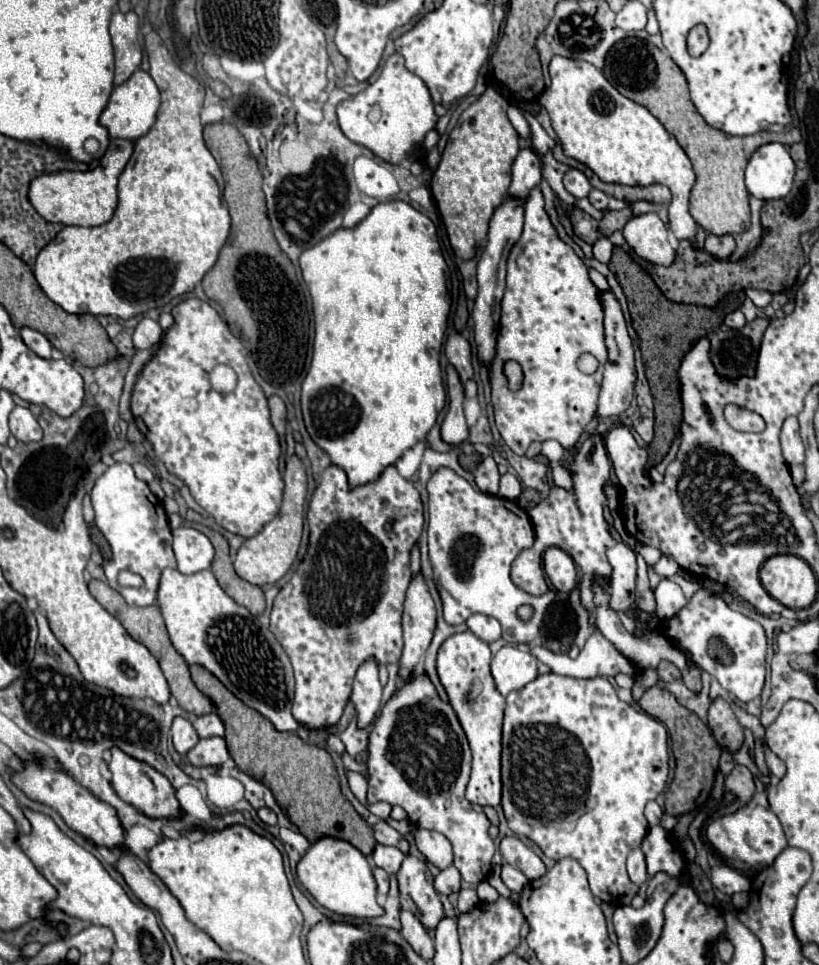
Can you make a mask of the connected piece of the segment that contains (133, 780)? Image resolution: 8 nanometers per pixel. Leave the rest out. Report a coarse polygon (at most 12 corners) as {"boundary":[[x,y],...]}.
{"boundary":[[111,749],[115,793],[151,819],[183,809],[165,775]]}

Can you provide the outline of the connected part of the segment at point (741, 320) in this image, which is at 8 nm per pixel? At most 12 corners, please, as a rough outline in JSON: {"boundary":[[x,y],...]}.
{"boundary":[[737,309],[723,321],[731,329],[745,325],[745,315]]}

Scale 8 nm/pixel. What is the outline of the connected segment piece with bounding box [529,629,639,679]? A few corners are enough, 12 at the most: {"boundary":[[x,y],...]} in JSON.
{"boundary":[[597,629],[577,659],[539,645],[529,651],[553,673],[593,679],[637,677]]}

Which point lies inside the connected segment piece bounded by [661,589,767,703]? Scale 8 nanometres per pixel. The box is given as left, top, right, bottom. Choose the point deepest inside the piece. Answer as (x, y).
(731, 647)

